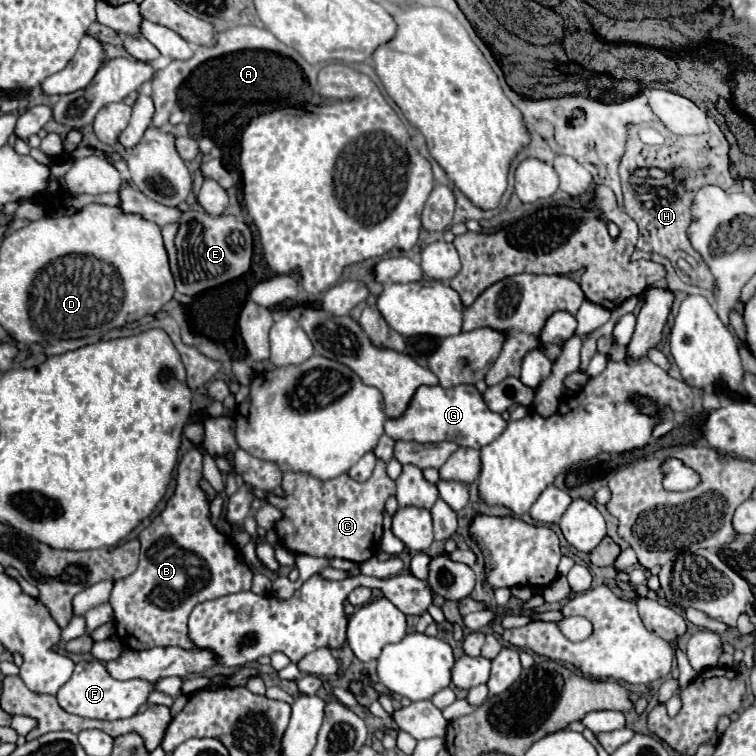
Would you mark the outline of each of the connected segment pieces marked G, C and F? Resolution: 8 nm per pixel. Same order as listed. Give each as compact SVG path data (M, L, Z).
M420 385L408 405L408 409L394 419L386 419L384 431L394 441L416 441L416 443L438 443L456 441L460 447L482 449L490 445L506 429L506 421L500 413L492 413L482 393L474 385L458 385L444 389L440 385Z
M384 461L376 463L374 475L364 483L352 481L346 473L338 475L334 479L328 479L328 481L320 481L308 473L288 471L282 475L282 487L288 497L280 499L274 495L268 495L268 503L276 505L284 513L284 519L280 519L274 529L280 537L280 543L286 549L290 549L292 553L306 553L306 555L316 555L316 557L342 557L342 559L350 559L356 563L362 563L376 555L376 551L380 549L380 539L382 539L384 503L390 495L396 493L396 485L390 483L390 477L386 475Z
M80 661L74 667L72 677L68 683L58 691L58 703L64 711L80 717L90 717L90 719L124 719L132 717L140 705L146 703L148 695L152 691L150 681L140 681L140 679L128 679L128 681L118 681L114 679L104 663L100 661Z

